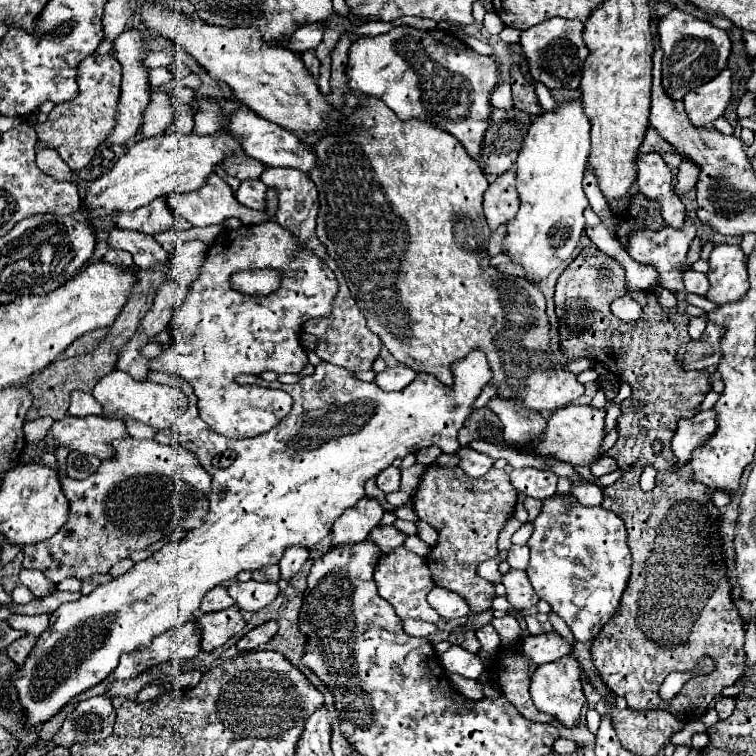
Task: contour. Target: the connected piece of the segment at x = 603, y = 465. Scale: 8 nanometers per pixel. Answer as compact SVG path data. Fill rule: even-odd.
M602 455L602 459L600 459L598 463L590 465L590 473L592 473L594 477L602 477L602 475L612 473L612 471L616 471L616 469L618 469L616 461L614 461L612 457L608 457L608 455Z

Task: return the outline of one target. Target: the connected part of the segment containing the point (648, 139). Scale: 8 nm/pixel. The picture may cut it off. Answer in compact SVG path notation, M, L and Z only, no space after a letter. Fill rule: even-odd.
M648 127L648 131L646 131L646 137L644 137L644 141L642 141L642 145L640 145L640 153L638 155L642 155L642 153L666 153L666 151L674 151L672 147L670 147L670 143L666 143L656 131L654 131L654 127Z

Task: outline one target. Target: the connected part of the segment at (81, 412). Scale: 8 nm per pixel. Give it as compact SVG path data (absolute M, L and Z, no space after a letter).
M72 391L70 395L70 409L68 413L70 415L76 415L76 417L86 417L86 415L102 415L102 407L96 403L96 399L86 393L86 391Z

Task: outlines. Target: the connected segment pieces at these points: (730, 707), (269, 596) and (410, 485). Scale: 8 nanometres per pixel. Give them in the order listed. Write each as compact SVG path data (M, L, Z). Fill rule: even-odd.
M734 697L721 698L715 705L715 710L719 715L719 720L723 721L727 719L735 709Z
M234 581L228 587L228 593L232 595L232 599L236 601L236 605L242 611L258 611L262 607L266 607L268 603L274 601L274 597L278 595L278 585L276 583L260 583L260 581Z
M412 465L408 469L400 469L401 473L401 490L407 492L409 495L413 496L419 487L420 481L422 481L422 471L426 469L426 465Z

